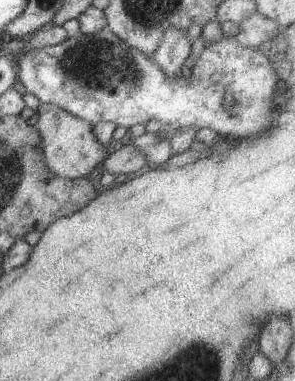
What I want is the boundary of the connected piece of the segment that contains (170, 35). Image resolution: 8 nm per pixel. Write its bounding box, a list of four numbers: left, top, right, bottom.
[151,26,192,78]

